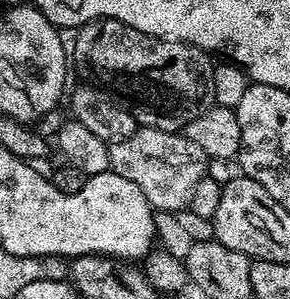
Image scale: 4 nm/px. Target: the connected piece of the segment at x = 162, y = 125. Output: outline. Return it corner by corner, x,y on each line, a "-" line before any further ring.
100,17
97,21
88,21
87,24
80,26
76,30
73,45
71,41
71,57
77,60
77,65
86,73
90,82
96,83
100,88
104,89
110,95
116,95
121,104
125,106
125,110
136,119
138,126
146,129
158,129
159,131
167,131
168,133
175,133
184,130
187,123
191,123
191,119
199,119
199,115
203,115
203,111
213,108
215,102
213,96
215,95
215,75
213,74
213,67
215,64
214,58
206,53
204,49
188,45
182,41
168,41
162,37
152,37
143,31
135,31
135,27
127,27
127,23
119,23
110,17

